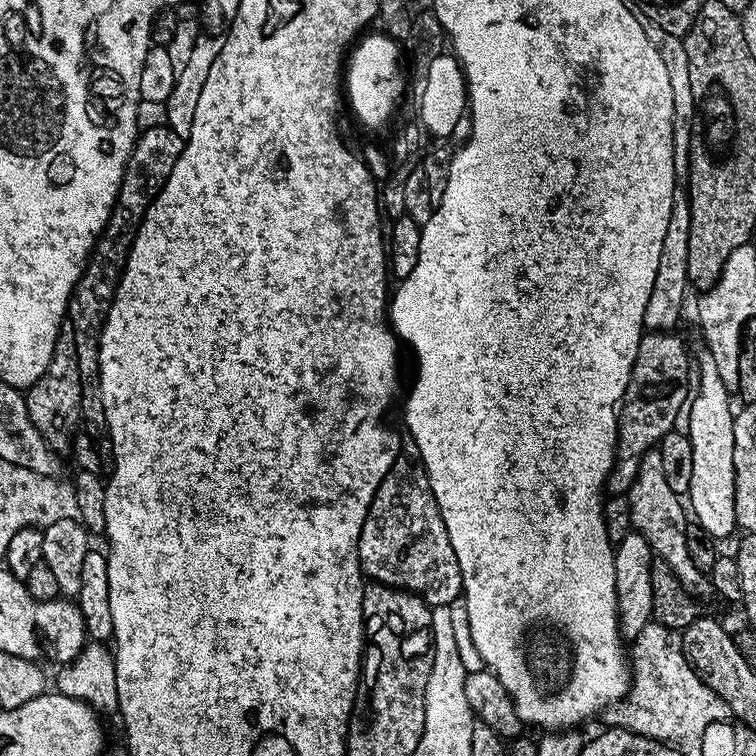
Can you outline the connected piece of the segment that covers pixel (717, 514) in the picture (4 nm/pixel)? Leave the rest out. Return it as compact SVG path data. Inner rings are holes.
M706 350L695 353L694 368L700 371L697 397L690 409L689 432L690 450L694 450L694 471L690 477L690 490L686 497L695 523L707 530L717 542L723 542L732 531L737 531L734 490L734 407L730 389L724 385L718 374L714 354ZM696 515L696 516L695 516Z

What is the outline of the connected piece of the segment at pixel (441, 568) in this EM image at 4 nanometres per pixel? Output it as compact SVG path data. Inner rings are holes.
M392 480L392 488L382 488L379 485L376 497L372 499L380 504L380 508L396 500L396 504L400 504L400 512L396 512L396 520L392 520L388 512L380 512L380 508L370 506L372 516L366 514L366 522L358 538L360 571L369 581L386 584L390 588L402 588L405 592L414 592L430 606L455 605L464 591L462 570L458 570L458 558L454 554L454 546L450 546L450 534L446 534L446 526L436 508L435 500L432 499L430 486L421 482L416 488L396 488L396 482L397 480Z

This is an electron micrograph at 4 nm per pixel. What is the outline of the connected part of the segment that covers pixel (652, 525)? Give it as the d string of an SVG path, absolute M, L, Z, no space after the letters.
M658 450L641 456L640 467L636 470L632 489L626 495L633 529L641 532L646 542L650 542L653 553L664 560L666 566L674 570L678 582L682 582L682 586L686 586L688 592L700 598L709 594L709 577L700 572L698 566L694 566L694 561L690 558L690 550L686 550L686 530L690 523L690 516L686 511L685 501L676 496L674 490L670 490L670 485L666 483L666 477L662 474L662 454Z

